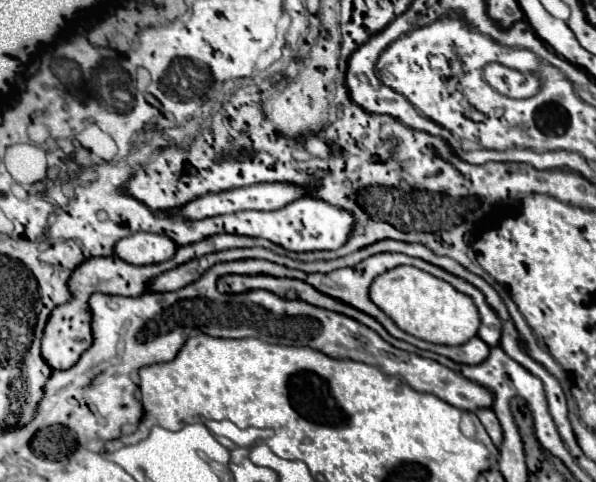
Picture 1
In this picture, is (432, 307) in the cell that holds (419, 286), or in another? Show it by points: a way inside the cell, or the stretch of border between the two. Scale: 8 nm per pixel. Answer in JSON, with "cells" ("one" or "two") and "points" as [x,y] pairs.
{"cells":"one","points":[[422,298]]}

